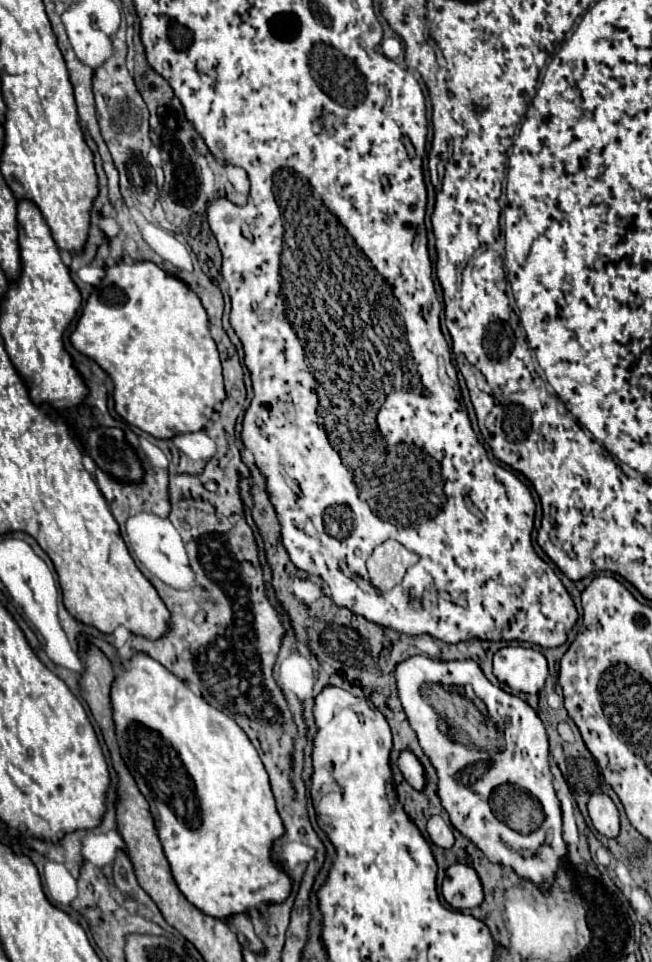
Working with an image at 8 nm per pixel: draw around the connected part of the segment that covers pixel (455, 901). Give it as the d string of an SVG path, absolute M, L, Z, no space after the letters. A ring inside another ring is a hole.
M451 865L443 879L443 897L455 909L469 909L483 903L483 887L477 871L469 865Z

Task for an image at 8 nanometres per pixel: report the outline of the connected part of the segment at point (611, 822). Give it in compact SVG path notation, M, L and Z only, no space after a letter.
M593 795L587 803L589 817L593 821L593 827L605 835L605 837L615 837L619 833L619 815L611 799L605 799L605 795Z

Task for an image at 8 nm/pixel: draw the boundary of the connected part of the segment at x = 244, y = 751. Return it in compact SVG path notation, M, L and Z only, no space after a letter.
M135 653L131 655L129 661L125 661L121 665L121 673L115 675L115 681L111 685L111 711L113 711L113 723L115 723L115 735L117 735L117 745L121 749L121 757L129 769L129 773L133 775L133 779L137 781L139 791L143 793L143 797L147 799L149 807L151 807L151 815L155 821L155 829L163 847L163 853L171 865L171 873L173 879L177 883L177 887L181 889L181 893L203 913L217 917L217 919L227 919L227 915L235 915L235 911L243 911L247 913L249 907L259 907L261 903L273 901L273 903L281 903L283 899L287 899L289 891L291 891L291 879L287 877L287 873L275 865L271 861L271 845L275 839L279 839L285 829L281 823L281 817L275 809L275 799L271 793L271 785L269 785L269 775L255 751L255 747L251 745L251 741L247 739L245 731L227 715L223 715L219 709L211 707L207 701L203 701L201 697L197 697L195 693L191 693L187 689L187 685L175 677L171 671L167 671L159 661L151 659L145 653Z

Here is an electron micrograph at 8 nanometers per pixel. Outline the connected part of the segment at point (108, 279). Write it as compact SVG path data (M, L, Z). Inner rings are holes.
M119 261L113 267L105 267L105 277L91 291L69 341L113 379L117 415L157 439L201 431L213 415L215 403L225 399L219 351L215 351L201 299L181 279L165 273L151 261Z

